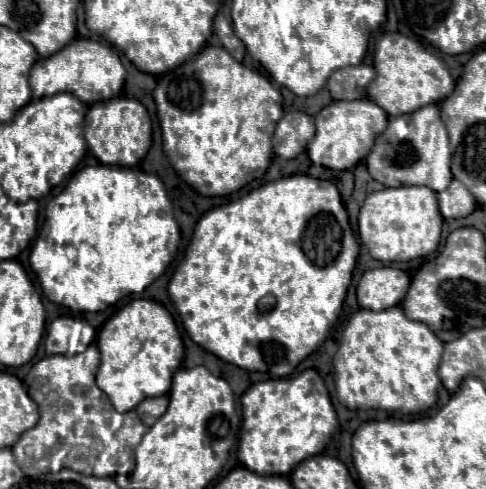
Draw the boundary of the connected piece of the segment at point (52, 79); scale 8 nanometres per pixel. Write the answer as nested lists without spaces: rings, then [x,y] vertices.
[[[77,38],[63,50],[49,58],[39,58],[29,72],[29,86],[35,98],[53,96],[59,92],[71,92],[79,100],[91,104],[99,100],[115,98],[125,82],[125,68],[111,46],[103,46],[89,38]]]

